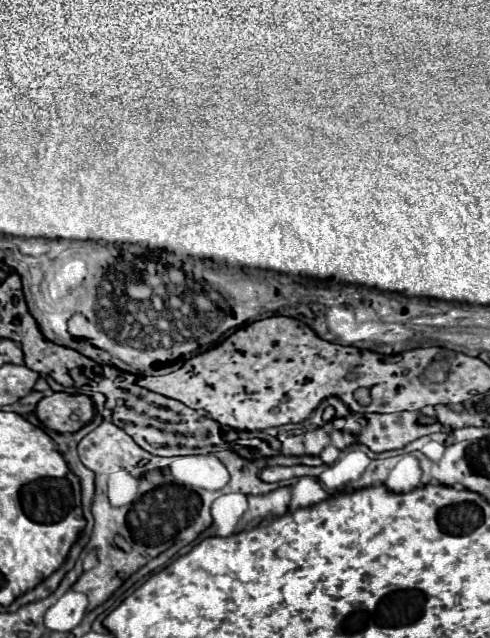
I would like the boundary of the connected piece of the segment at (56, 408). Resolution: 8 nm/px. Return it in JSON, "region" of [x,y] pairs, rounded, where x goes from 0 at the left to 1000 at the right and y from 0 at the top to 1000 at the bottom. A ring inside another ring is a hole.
{"region":[[[106,616],[78,632],[73,654],[114,679],[155,679],[192,657],[192,632],[176,619]]]}

